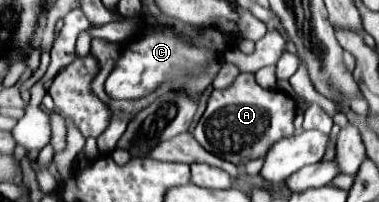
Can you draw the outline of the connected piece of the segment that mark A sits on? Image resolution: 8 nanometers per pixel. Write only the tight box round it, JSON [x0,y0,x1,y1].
[193,74,297,166]

